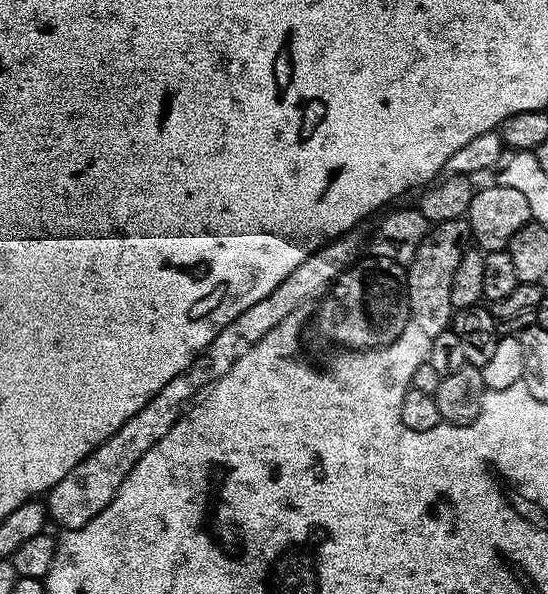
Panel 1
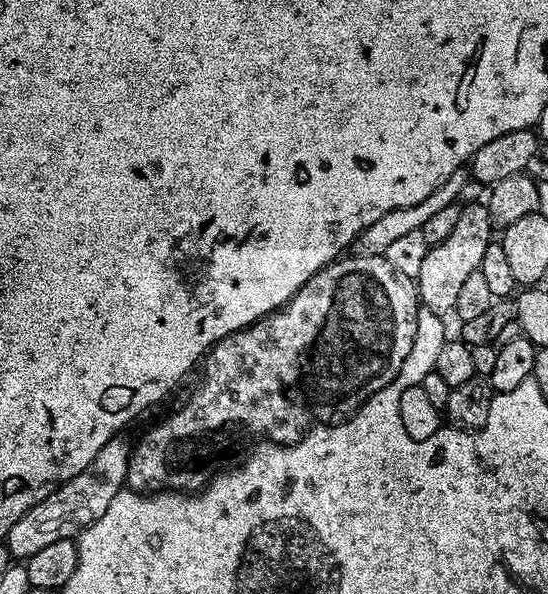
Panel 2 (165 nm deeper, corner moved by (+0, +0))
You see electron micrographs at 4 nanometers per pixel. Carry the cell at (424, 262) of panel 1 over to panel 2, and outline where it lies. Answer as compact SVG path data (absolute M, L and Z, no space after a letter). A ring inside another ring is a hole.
M477 202L461 207L453 232L442 242L429 247L426 258L422 261L422 270L418 270L414 277L420 303L427 311L447 314L455 309L466 278L480 270L482 254L486 254L486 246L494 242L492 232L494 233L494 225L487 203Z

